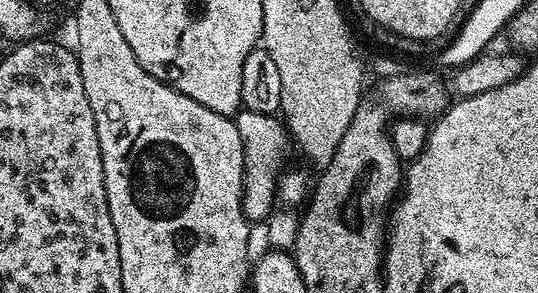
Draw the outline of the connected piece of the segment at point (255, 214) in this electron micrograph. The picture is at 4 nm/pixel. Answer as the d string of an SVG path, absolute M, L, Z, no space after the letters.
M240 109L234 115L237 130L242 133L242 144L245 152L243 176L243 214L248 221L258 224L266 221L274 209L274 198L277 198L279 167L283 164L289 134L286 125L276 116Z

